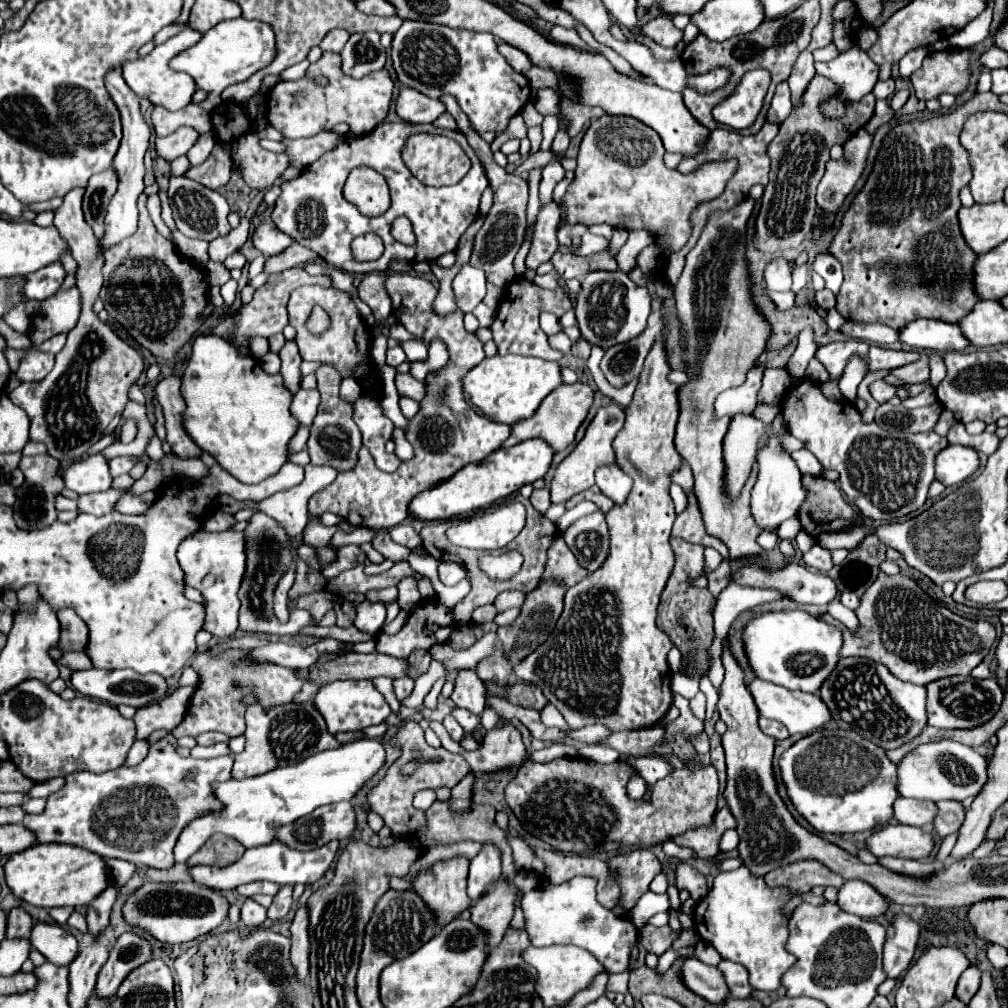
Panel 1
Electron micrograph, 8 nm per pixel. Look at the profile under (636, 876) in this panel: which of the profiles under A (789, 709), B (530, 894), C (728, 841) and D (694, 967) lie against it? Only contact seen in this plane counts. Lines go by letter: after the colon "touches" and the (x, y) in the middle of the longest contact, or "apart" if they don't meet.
A: apart
B: touches (618, 915)
C: apart
D: apart

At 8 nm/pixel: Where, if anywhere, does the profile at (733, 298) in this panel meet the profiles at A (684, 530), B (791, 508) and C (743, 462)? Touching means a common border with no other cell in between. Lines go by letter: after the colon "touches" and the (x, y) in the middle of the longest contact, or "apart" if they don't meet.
A: touches (705, 527)
B: touches (750, 506)
C: touches (724, 465)

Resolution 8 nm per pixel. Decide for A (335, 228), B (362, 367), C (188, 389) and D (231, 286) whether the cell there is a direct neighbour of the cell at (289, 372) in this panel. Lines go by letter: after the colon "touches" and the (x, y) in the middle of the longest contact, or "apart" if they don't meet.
A: apart
B: touches (298, 350)
C: touches (284, 385)
D: apart

